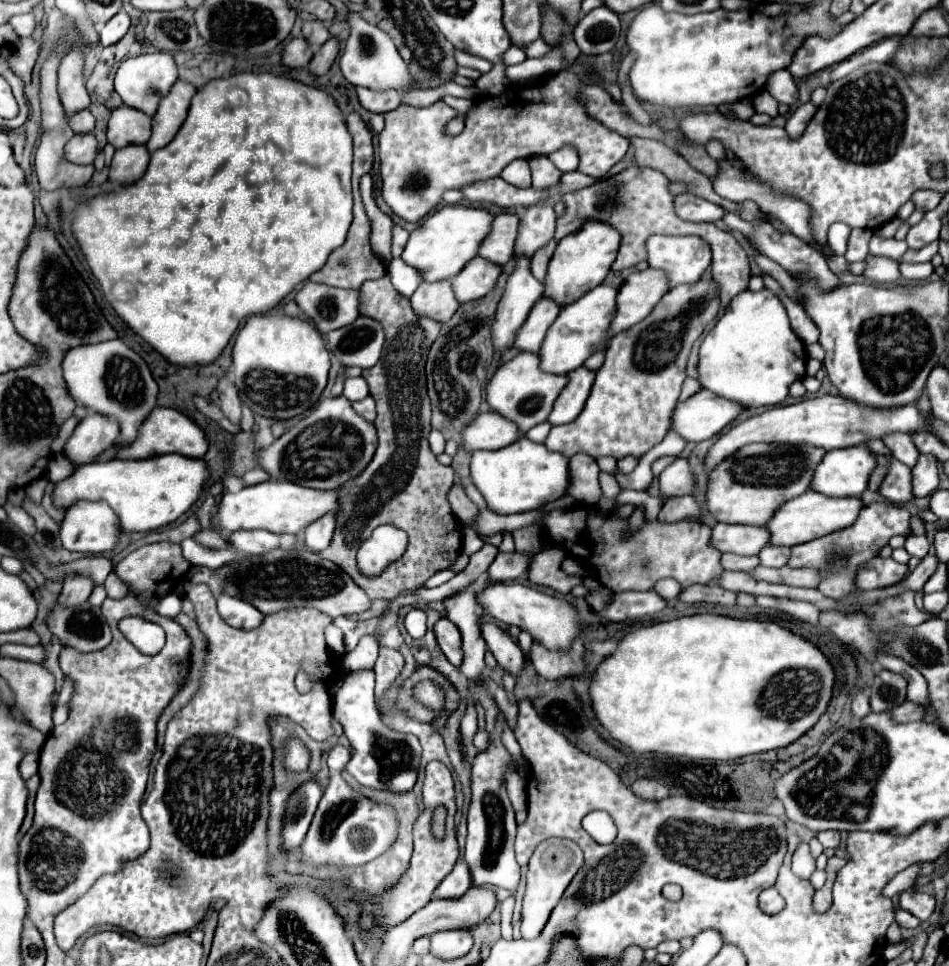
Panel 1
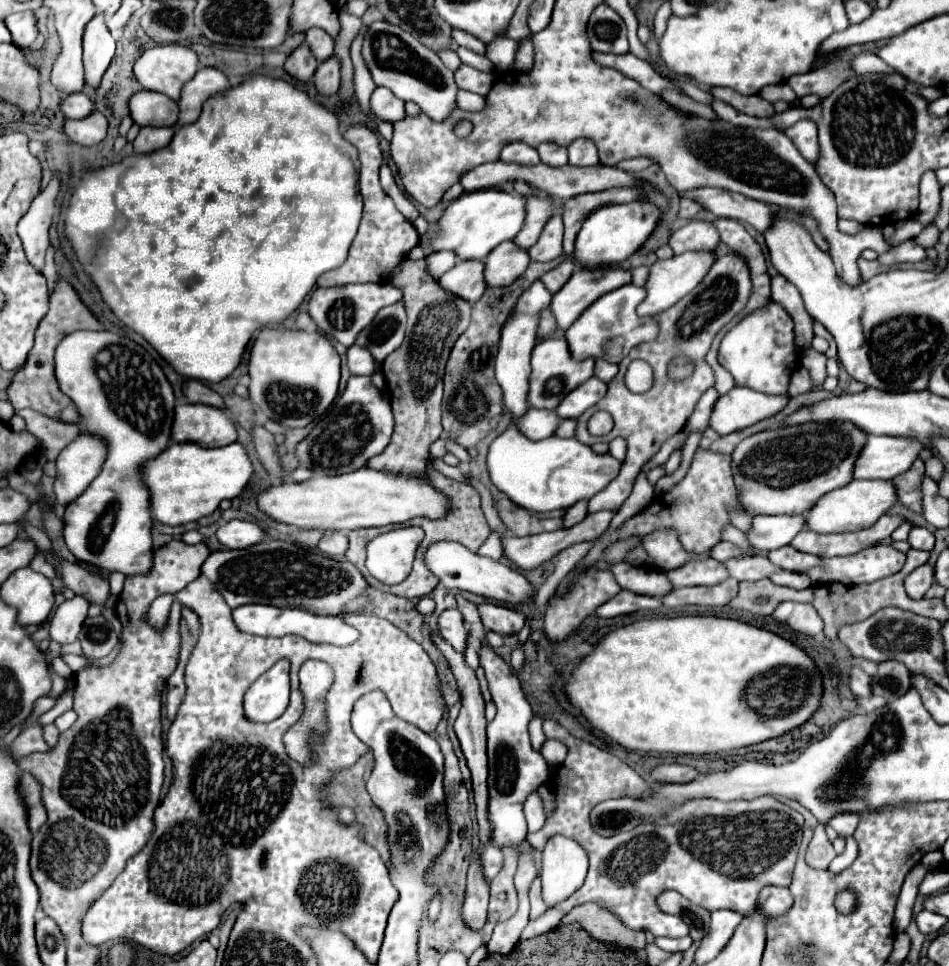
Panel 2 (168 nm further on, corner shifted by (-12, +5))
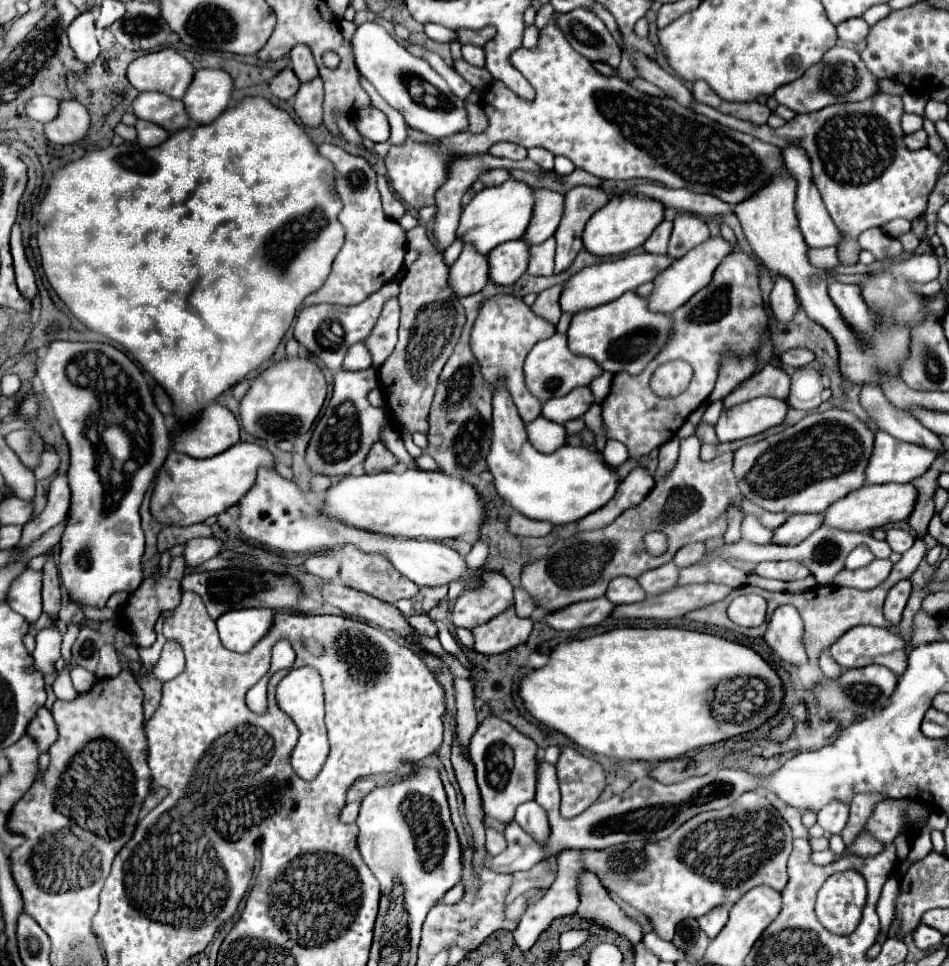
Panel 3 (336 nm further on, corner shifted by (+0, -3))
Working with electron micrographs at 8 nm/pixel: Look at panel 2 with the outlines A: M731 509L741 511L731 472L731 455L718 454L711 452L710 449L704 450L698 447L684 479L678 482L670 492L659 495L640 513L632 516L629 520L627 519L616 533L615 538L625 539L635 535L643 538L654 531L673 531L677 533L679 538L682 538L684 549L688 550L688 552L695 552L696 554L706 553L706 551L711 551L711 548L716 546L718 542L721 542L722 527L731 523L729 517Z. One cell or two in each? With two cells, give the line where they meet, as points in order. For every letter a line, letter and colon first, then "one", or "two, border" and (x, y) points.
A: one

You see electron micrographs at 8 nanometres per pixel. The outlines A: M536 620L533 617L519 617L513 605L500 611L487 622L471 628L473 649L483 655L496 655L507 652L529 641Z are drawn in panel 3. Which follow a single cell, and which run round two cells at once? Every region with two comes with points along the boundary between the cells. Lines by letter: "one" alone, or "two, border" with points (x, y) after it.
A: one

